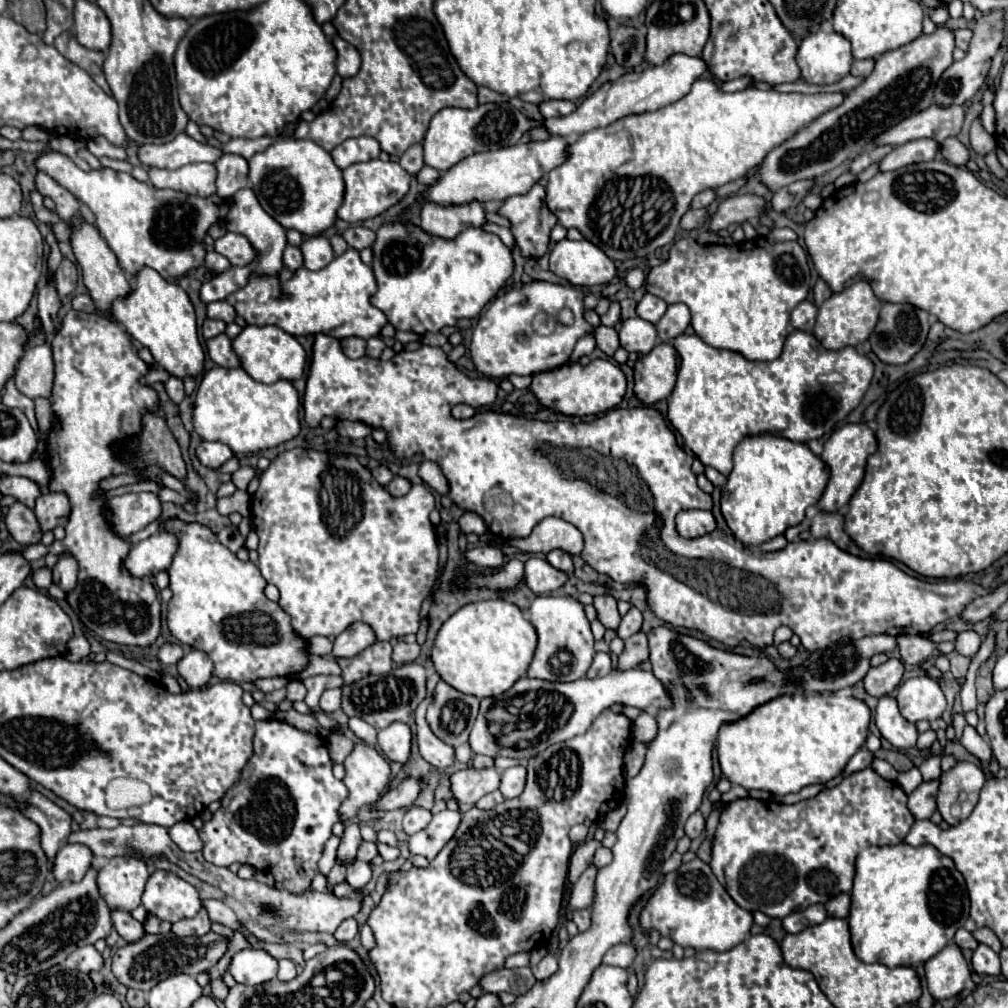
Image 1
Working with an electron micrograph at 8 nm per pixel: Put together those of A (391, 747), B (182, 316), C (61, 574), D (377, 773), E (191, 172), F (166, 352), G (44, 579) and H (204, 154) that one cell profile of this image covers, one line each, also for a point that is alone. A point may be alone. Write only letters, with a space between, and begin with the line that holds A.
A
B F
C
D
E
G
H

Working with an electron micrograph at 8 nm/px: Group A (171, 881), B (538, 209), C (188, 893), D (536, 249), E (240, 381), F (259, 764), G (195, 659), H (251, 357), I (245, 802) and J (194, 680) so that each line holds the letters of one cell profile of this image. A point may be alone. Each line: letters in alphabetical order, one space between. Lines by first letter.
A C
B D
E
F I
G J
H

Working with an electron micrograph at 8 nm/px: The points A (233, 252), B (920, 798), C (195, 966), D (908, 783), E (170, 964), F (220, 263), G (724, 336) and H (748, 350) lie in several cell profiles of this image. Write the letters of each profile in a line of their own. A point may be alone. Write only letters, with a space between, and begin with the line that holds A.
A
B
C E
D
F
G H

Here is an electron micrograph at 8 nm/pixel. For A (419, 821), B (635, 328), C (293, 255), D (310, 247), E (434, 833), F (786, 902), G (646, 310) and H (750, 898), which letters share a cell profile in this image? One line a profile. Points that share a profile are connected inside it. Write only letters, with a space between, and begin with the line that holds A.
A
B
C
D
E
F H
G

